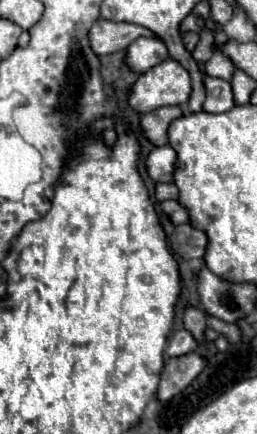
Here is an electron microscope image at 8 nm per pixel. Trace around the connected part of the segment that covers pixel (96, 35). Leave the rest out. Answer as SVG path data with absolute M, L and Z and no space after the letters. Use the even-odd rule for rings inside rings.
M96 20L90 30L90 44L98 56L112 54L118 50L124 50L128 44L132 44L136 38L158 38L154 32L150 32L144 26L128 24L128 22L110 22L110 20Z

